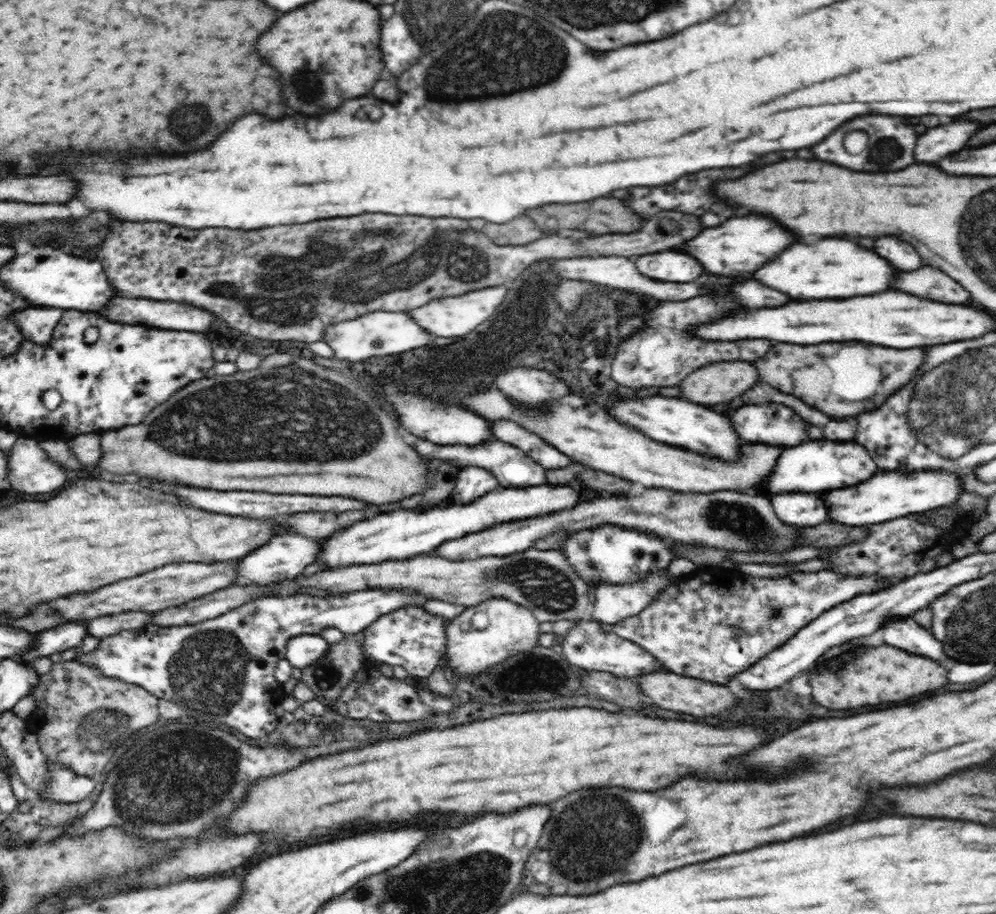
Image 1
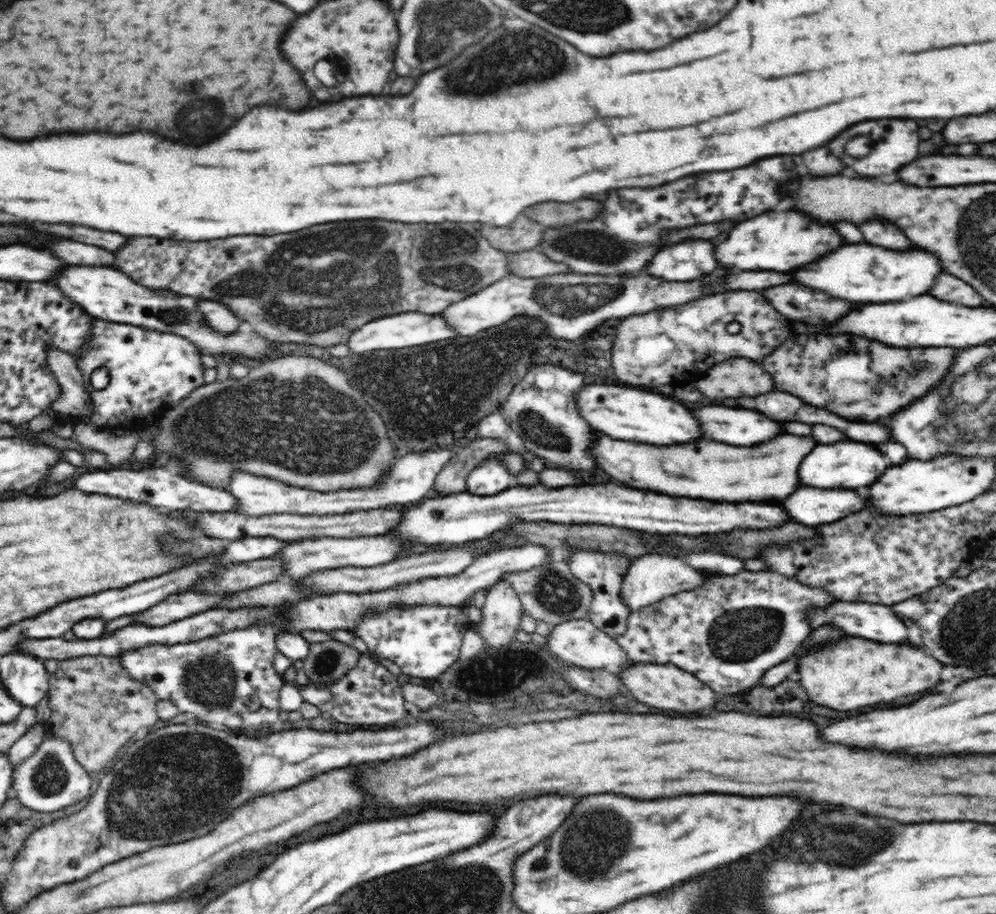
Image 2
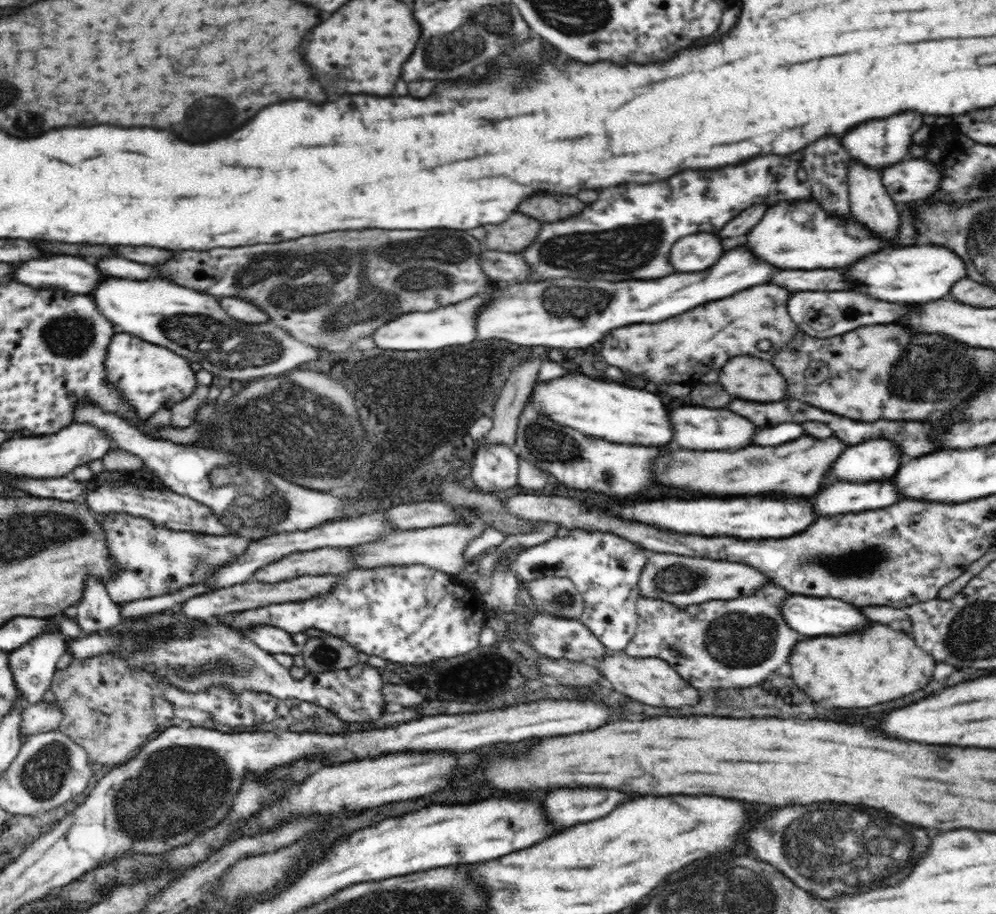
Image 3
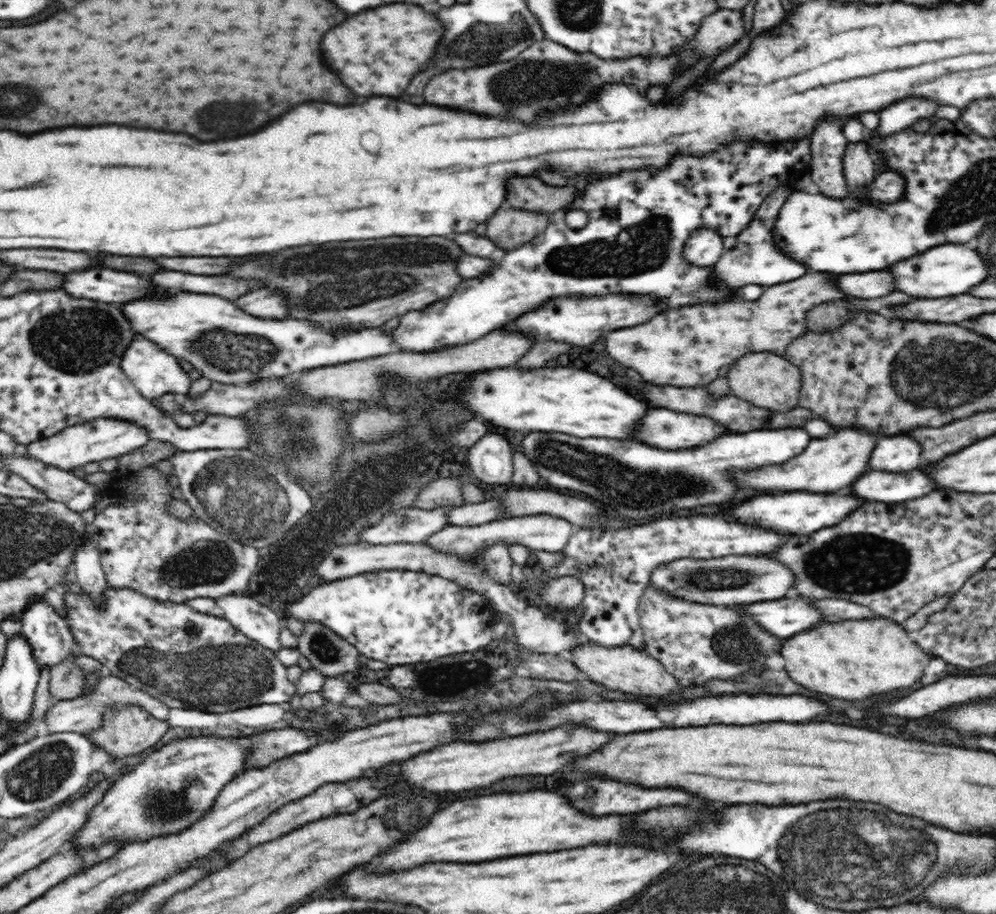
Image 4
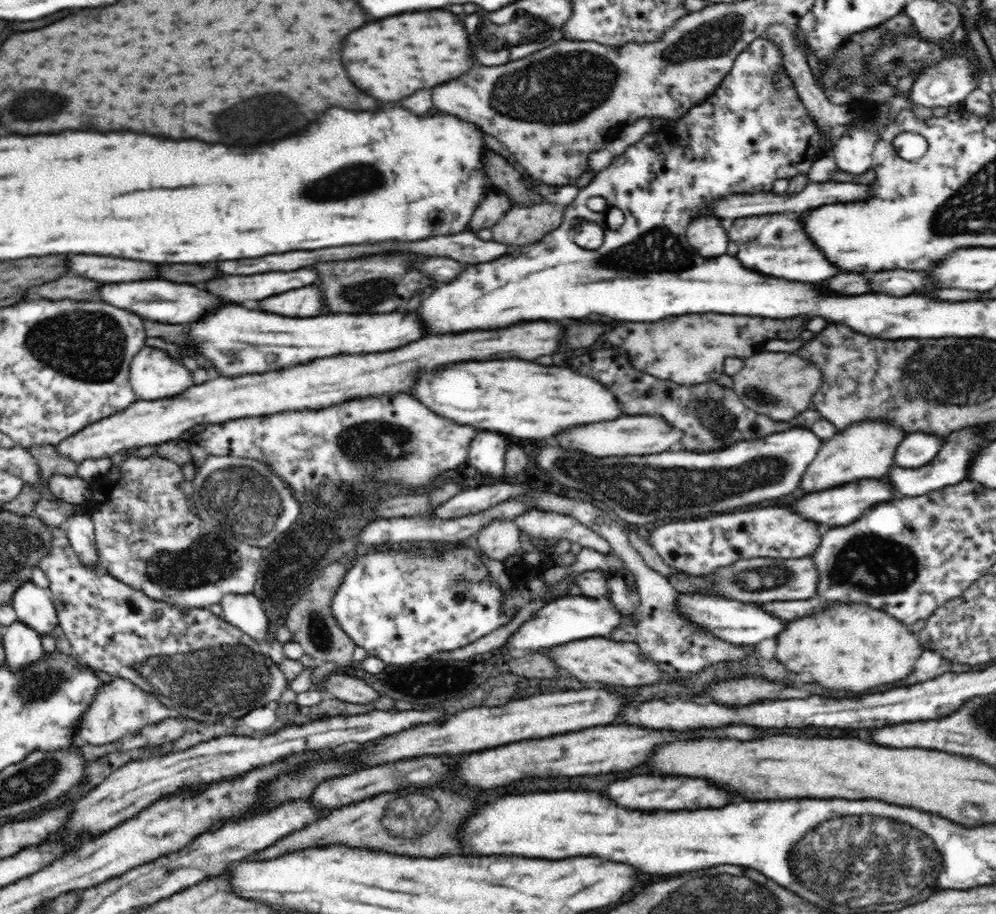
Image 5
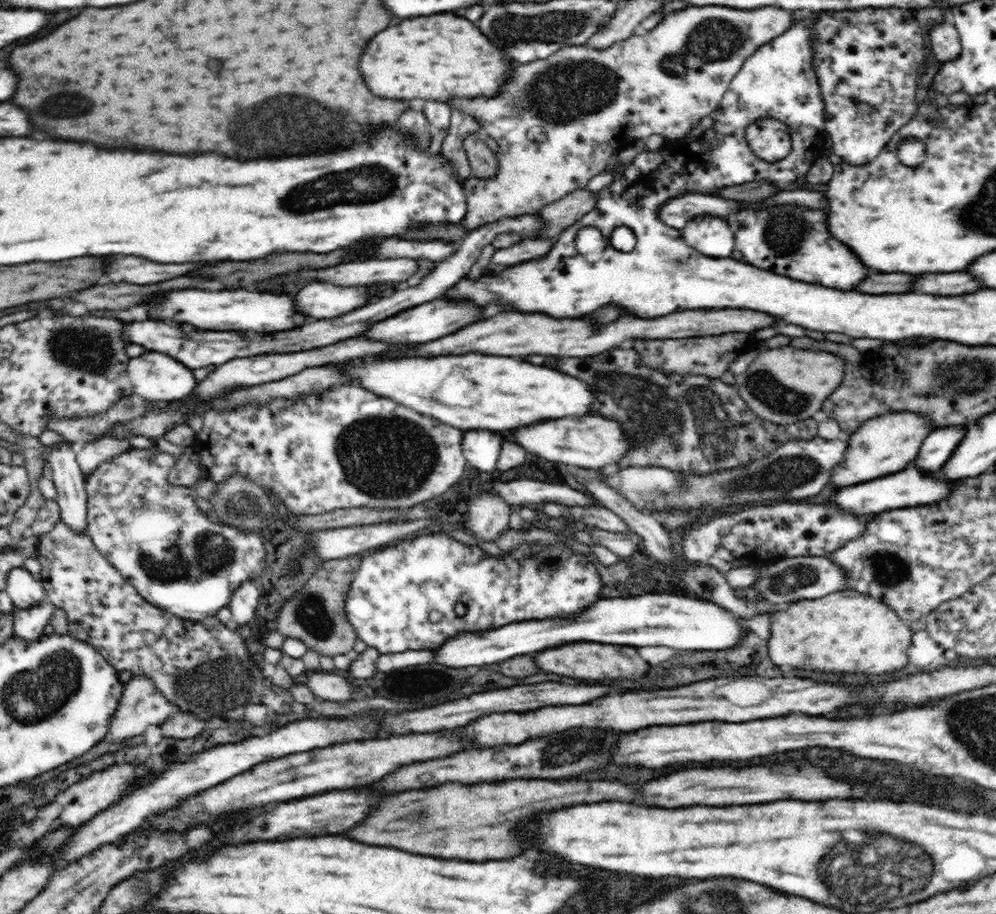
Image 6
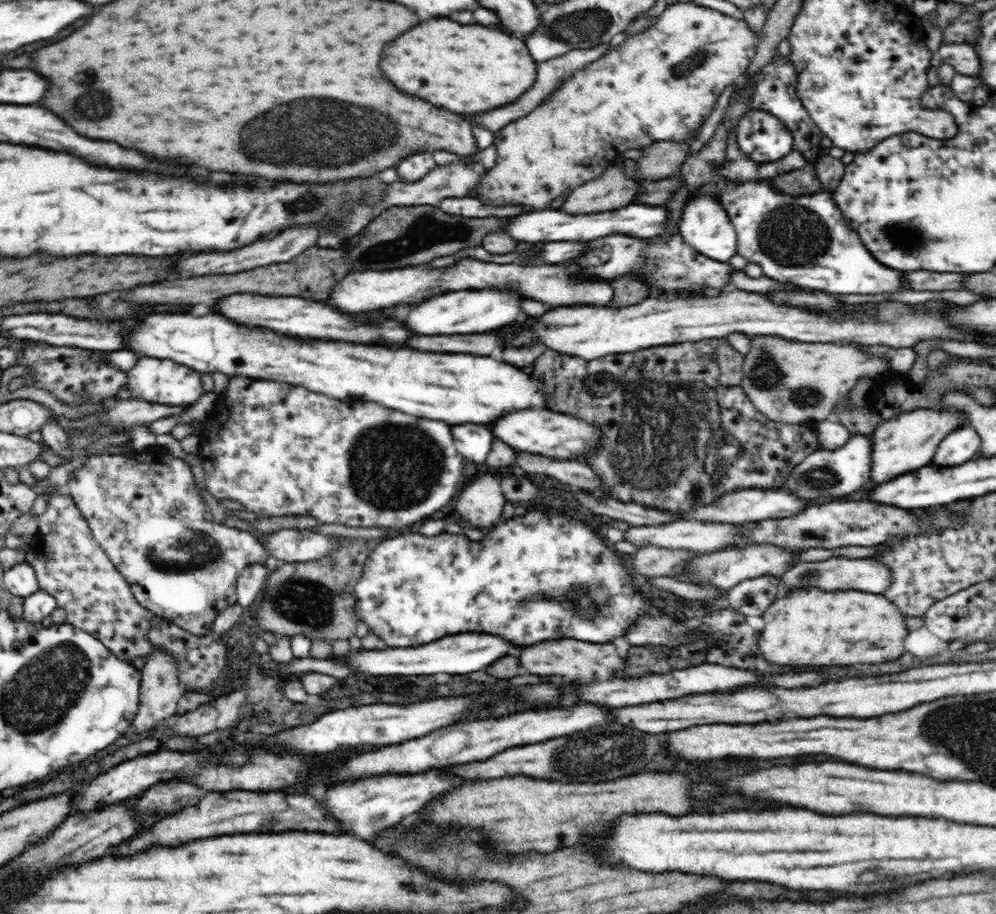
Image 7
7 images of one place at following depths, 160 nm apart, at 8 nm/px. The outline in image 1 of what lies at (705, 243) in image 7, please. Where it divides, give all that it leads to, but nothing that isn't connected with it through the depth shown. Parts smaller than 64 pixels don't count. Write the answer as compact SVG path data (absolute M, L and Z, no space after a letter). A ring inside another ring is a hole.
M660 252L636 260L640 274L662 282L690 282L704 272L702 264L686 252Z

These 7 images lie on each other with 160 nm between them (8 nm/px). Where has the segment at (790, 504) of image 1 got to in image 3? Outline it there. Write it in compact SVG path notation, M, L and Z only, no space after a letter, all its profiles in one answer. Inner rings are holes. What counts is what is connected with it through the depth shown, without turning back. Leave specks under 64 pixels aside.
M894 480L882 482L836 482L820 490L812 502L820 516L834 516L846 512L864 512L886 508L900 501L900 494L894 486Z

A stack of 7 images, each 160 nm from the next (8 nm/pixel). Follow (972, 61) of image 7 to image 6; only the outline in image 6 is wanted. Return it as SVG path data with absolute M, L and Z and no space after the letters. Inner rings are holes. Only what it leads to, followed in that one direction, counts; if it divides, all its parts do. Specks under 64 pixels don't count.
M944 18L942 22L934 24L928 30L928 38L939 64L957 60L957 57L962 55L958 31L950 19Z

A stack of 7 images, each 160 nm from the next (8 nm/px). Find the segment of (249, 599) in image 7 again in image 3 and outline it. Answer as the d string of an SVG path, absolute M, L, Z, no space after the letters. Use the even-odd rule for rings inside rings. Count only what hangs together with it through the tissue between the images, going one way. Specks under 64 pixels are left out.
M254 625L247 630L246 635L262 650L277 657L281 654L294 656L302 650L302 647L292 640L292 635L289 632L272 625Z

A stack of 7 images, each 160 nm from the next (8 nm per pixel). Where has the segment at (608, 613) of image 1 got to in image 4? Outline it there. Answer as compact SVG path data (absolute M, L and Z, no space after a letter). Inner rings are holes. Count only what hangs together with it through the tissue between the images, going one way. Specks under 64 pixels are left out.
M728 556L711 560L680 558L657 566L650 583L674 598L705 605L754 605L793 595L796 577L790 567L767 556Z

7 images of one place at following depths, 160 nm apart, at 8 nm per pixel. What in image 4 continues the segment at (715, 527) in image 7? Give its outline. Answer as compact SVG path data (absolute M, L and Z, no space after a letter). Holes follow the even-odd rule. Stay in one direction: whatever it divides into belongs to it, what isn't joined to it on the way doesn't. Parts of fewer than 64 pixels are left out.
M547 514L526 515L522 517L510 517L492 521L480 526L456 526L448 524L443 530L436 532L424 544L428 548L442 551L449 556L456 556L463 560L464 554L472 554L481 548L487 548L492 544L506 544L507 546L519 544L528 549L545 550L546 552L561 552L570 541L575 526L564 520Z

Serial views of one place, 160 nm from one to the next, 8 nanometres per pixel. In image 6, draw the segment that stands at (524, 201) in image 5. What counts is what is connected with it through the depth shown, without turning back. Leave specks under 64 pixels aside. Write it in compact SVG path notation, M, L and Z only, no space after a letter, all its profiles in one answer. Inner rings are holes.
M470 133L461 143L472 167L472 178L492 178L497 173L496 155L482 137Z

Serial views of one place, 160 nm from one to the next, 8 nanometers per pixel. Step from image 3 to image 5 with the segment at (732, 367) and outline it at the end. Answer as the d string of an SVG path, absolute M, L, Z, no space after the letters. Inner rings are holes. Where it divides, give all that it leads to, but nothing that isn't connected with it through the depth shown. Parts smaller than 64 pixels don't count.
M762 352L744 360L744 368L732 377L733 389L745 406L776 422L788 422L812 408L812 396L822 386L822 371L812 362L786 352Z

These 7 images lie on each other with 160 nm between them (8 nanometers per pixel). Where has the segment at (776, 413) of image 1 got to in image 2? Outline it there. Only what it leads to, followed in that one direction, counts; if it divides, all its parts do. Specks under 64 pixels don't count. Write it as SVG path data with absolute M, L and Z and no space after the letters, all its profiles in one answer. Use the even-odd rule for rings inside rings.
M704 406L694 410L702 428L702 440L724 442L732 446L754 446L780 434L780 424L754 410L726 406Z

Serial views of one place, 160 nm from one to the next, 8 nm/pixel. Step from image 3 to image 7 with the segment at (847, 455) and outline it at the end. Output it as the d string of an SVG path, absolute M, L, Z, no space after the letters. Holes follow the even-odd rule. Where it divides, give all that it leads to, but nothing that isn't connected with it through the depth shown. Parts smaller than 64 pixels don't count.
M964 424L956 430L952 430L940 444L934 456L934 465L940 466L958 466L968 462L968 460L976 460L978 452L980 452L980 435L974 427Z

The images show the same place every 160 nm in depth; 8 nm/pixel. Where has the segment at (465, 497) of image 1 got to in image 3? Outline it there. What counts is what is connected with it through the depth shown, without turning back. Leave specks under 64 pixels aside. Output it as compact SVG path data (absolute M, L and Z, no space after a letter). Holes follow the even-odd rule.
M479 446L471 466L475 489L482 493L497 492L517 485L519 454L510 446Z

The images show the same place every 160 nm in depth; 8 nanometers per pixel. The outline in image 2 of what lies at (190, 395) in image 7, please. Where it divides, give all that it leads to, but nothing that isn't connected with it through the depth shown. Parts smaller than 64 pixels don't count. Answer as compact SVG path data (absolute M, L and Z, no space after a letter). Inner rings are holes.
M93 319L90 323L90 336L84 340L82 354L75 360L90 393L94 414L72 422L57 421L60 424L88 423L105 431L149 426L205 384L202 354L187 338L106 320ZM96 368L106 368L109 372L109 383L101 390L90 383L90 374Z

